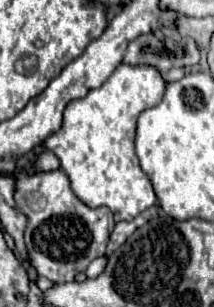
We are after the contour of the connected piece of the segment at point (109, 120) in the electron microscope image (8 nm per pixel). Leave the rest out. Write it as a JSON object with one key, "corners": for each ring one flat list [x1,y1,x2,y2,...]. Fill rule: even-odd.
{"corners":[[120,64,100,88,66,106,62,128,44,142,58,156,74,194,90,208,108,206,116,222,132,220,156,202,154,188,134,152,134,136,140,112,162,102,164,86,166,82,154,66]]}

